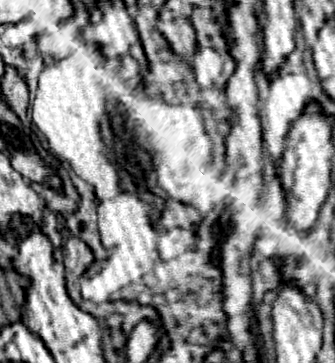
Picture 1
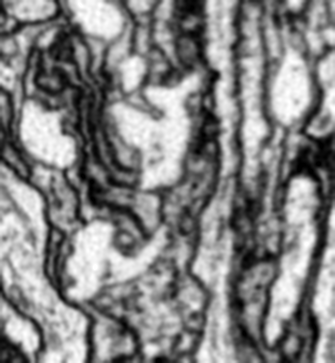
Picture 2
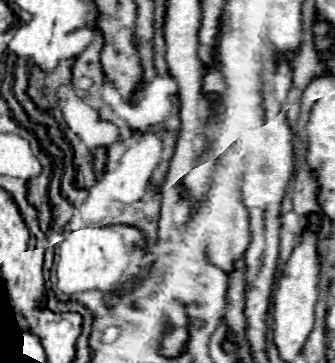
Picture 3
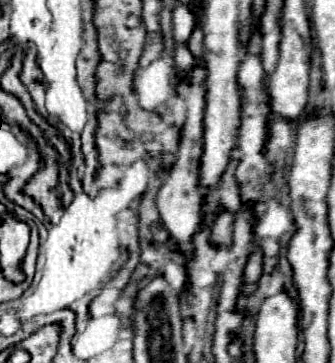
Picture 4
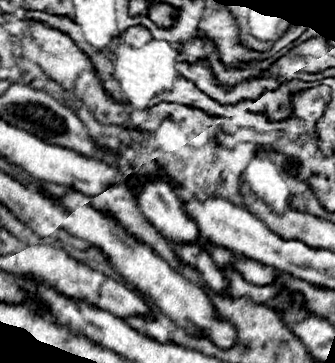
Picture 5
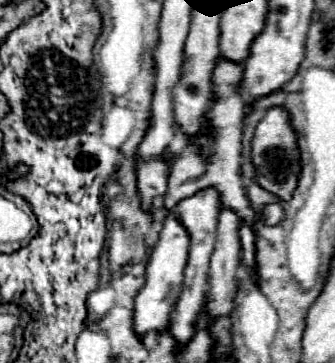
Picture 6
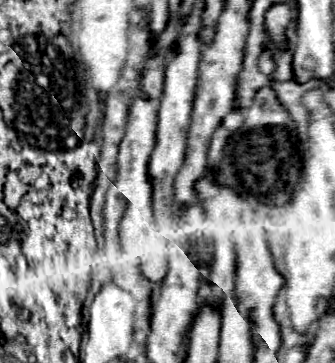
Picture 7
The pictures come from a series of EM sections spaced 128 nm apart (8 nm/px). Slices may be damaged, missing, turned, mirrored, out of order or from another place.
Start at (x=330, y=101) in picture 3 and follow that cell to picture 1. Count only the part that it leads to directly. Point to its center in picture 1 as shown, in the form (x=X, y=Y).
(x=332, y=46)

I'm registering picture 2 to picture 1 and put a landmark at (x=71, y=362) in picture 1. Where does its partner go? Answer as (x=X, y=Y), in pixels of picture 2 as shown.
(x=67, y=358)

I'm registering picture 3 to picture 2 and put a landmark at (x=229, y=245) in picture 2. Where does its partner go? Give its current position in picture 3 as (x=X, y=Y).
(x=242, y=234)

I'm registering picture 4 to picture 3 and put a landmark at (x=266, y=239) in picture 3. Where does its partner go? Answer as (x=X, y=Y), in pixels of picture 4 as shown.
(x=253, y=250)

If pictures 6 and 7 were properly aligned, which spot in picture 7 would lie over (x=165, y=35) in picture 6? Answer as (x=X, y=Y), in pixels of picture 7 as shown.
(x=151, y=28)

